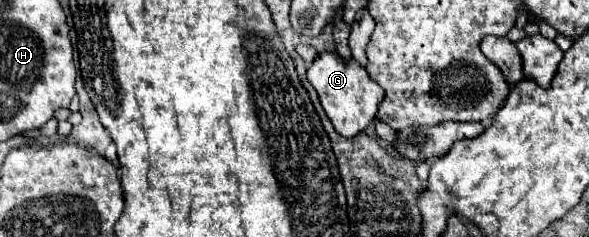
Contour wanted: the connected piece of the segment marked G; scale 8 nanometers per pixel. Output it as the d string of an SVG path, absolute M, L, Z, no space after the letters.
M320 52L308 68L308 80L316 88L322 108L334 124L336 132L344 138L352 138L366 130L366 126L376 118L378 106L386 94L378 82L370 78L364 66L360 66L354 58L342 58L338 52Z

